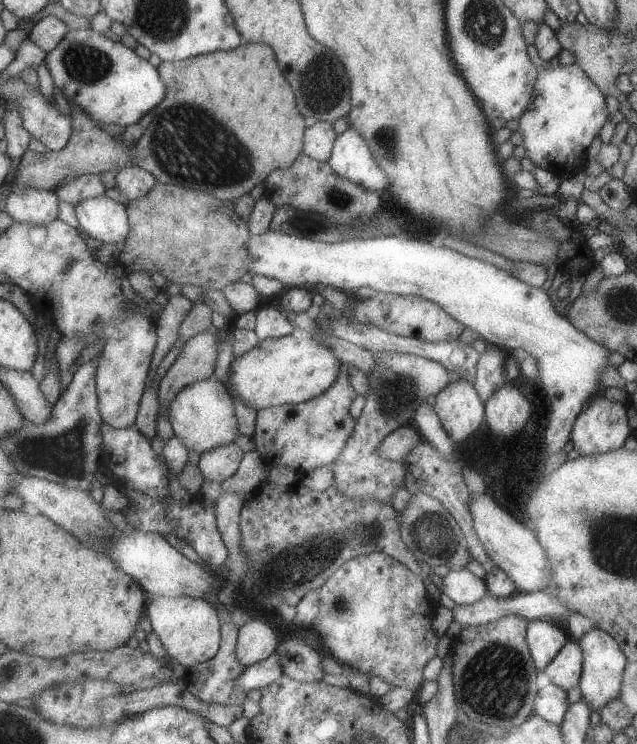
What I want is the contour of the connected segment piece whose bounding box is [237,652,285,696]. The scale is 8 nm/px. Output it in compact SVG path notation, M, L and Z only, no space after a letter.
M279 652L268 660L250 666L237 679L237 684L245 690L238 690L238 694L245 696L251 690L264 690L285 675Z

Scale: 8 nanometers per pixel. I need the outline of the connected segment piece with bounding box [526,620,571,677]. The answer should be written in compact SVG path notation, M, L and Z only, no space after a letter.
M536 620L527 622L527 644L540 677L544 668L552 662L556 654L566 645L566 642L569 642L570 638L571 636L566 629L552 621Z

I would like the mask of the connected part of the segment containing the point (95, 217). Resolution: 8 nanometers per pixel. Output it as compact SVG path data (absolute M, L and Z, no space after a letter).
M103 195L76 206L81 226L93 238L122 248L131 236L129 208Z

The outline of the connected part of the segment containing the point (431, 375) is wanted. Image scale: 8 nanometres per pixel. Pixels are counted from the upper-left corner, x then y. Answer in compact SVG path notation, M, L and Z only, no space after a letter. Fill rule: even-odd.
M384 352L375 354L375 358L377 359L377 370L369 376L371 389L366 394L367 404L363 415L359 418L359 426L351 444L333 470L337 479L336 486L344 495L362 499L379 499L381 502L392 503L396 490L400 486L408 487L407 467L402 461L385 460L380 457L379 447L390 434L397 432L402 426L414 425L413 417L420 404L425 402L429 396L436 397L453 380L454 376L448 373L440 362L412 354Z

